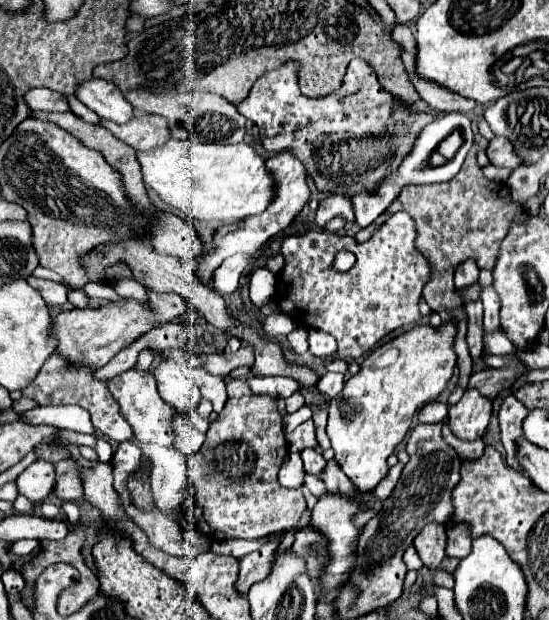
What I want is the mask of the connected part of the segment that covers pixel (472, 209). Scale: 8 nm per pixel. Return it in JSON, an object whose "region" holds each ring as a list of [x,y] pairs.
{"region":[[[478,143],[472,145],[472,149],[466,155],[466,161],[460,169],[460,173],[446,181],[446,183],[434,183],[434,185],[418,185],[418,187],[406,187],[400,197],[388,207],[384,215],[380,215],[372,225],[360,229],[354,239],[366,241],[374,229],[378,229],[390,215],[396,211],[406,211],[414,217],[416,227],[418,227],[418,239],[416,247],[430,259],[432,263],[432,277],[424,287],[424,301],[442,317],[444,323],[452,321],[456,323],[456,343],[454,343],[454,353],[458,355],[458,369],[460,369],[460,381],[456,389],[452,391],[448,405],[458,403],[466,391],[470,373],[472,373],[472,357],[468,353],[468,343],[466,343],[466,323],[468,315],[462,309],[462,299],[454,295],[454,271],[460,263],[466,259],[474,259],[480,269],[494,269],[494,263],[498,261],[498,251],[504,235],[510,229],[510,223],[524,223],[526,213],[518,203],[510,199],[510,187],[506,183],[496,183],[492,179],[486,179],[482,173],[482,167],[478,165],[476,153],[478,153]]]}

